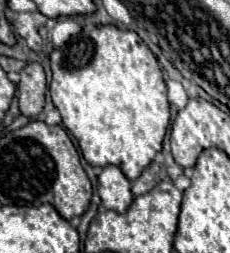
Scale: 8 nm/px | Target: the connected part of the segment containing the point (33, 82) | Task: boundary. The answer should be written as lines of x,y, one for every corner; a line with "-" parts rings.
36,62
26,64
26,68
20,72
20,84
18,84
18,102
22,116
34,118
44,108
44,94
46,94
46,74
44,68

